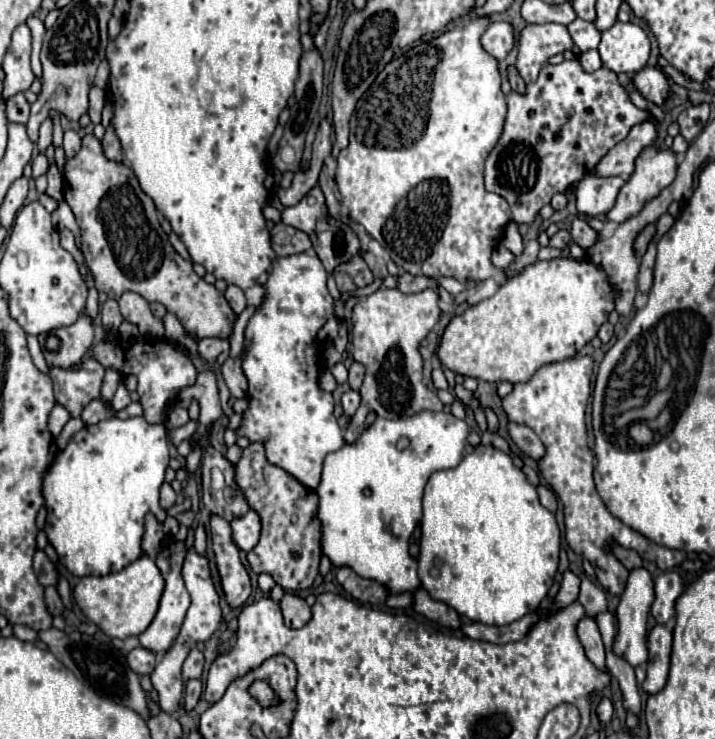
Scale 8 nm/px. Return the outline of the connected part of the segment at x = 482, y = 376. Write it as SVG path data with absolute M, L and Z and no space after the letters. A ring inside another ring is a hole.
M538 260L522 274L508 278L508 282L500 286L492 298L486 298L468 308L464 314L452 318L440 338L436 356L442 366L462 376L472 376L486 382L526 382L540 366L576 356L576 352L582 350L584 344L588 344L598 334L600 324L608 320L608 312L612 308L614 296L610 284L606 282L606 274L590 260Z

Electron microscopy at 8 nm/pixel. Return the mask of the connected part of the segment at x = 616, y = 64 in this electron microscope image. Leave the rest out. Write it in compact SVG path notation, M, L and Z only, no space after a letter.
M616 22L602 32L598 52L606 68L632 76L642 70L650 58L650 38L638 24Z

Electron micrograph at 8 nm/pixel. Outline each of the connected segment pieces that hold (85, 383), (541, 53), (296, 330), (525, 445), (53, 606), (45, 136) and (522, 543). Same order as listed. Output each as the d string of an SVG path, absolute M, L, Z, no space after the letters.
M84 358L74 370L58 370L50 366L48 376L54 382L54 396L60 406L64 406L72 418L80 418L84 406L100 398L100 384L104 378L104 366L94 358Z
M528 24L520 32L516 68L524 82L534 82L554 54L572 50L573 46L568 28L562 24Z
M300 252L300 254L294 254L294 256L286 256L286 258L276 258L274 264L270 266L270 270L268 270L268 280L266 280L266 284L264 284L264 290L266 290L264 302L262 302L262 306L254 312L254 316L250 318L250 322L248 322L248 326L246 326L246 334L244 334L244 338L250 340L248 346L246 346L244 352L242 352L242 372L244 372L244 376L246 376L246 380L248 380L248 392L246 392L248 410L244 412L242 424L240 424L240 428L236 430L238 436L246 436L250 442L262 442L262 444L266 446L266 458L268 458L270 464L280 466L280 468L286 470L290 476L294 476L298 482L302 482L302 486L312 488L312 490L314 490L314 488L318 486L318 482L320 482L324 456L326 456L328 452L334 452L334 450L338 450L338 448L342 448L342 446L346 444L346 442L344 442L344 436L342 436L342 430L340 430L340 426L338 426L338 422L336 422L336 418L334 418L334 414L332 414L332 412L334 412L334 398L332 398L330 392L324 392L324 390L320 388L320 374L322 374L322 370L324 370L324 358L322 358L322 352L320 352L320 348L318 348L316 336L318 336L318 332L322 330L322 326L334 316L334 300L332 300L332 296L330 296L330 292L328 292L328 288L326 288L326 278L328 278L328 274L326 274L322 262L318 260L316 254L310 254L310 252Z
M510 422L508 424L508 432L510 432L510 438L514 440L514 444L524 454L528 454L530 458L534 458L536 462L538 462L538 458L542 458L542 454L546 454L546 448L542 446L542 440L528 426L520 426L520 424Z
M48 586L48 588L46 588L46 606L48 606L48 610L50 610L54 616L62 612L62 602L60 602L60 596L58 596L58 592L56 592L54 586Z
M46 118L40 126L40 140L38 140L38 148L40 152L46 152L46 148L52 144L52 120Z
M476 446L456 468L434 472L424 488L424 516L418 556L418 576L434 600L446 602L458 614L482 622L504 626L534 612L546 598L558 570L560 530L512 458L494 446Z

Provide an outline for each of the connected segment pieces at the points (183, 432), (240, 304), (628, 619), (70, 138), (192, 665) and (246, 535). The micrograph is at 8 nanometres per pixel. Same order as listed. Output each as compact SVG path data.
M190 420L188 424L184 424L184 426L180 426L180 428L170 428L168 432L170 432L170 444L174 444L174 446L178 446L182 440L188 440L194 432L196 432L196 422L194 420Z
M228 286L228 290L224 292L230 308L234 310L234 314L238 316L244 308L246 308L246 298L244 298L244 292L238 288L238 286Z
M634 568L630 570L628 576L628 584L626 590L620 598L616 616L618 616L618 634L616 634L616 642L614 642L614 652L622 658L626 658L630 662L630 666L640 666L646 664L648 660L648 650L646 646L646 620L648 620L648 612L650 606L654 602L654 580L650 576L650 572L646 568Z
M76 130L64 132L64 150L66 150L66 156L74 156L80 150L80 142L82 142L82 138L78 136Z
M194 646L188 654L188 658L184 660L182 666L182 678L190 680L190 678L200 678L202 676L202 668L204 668L204 654Z
M248 510L244 516L234 518L230 522L230 528L232 528L232 538L234 538L236 546L242 548L244 552L248 552L258 542L258 536L260 536L260 516L254 510Z

